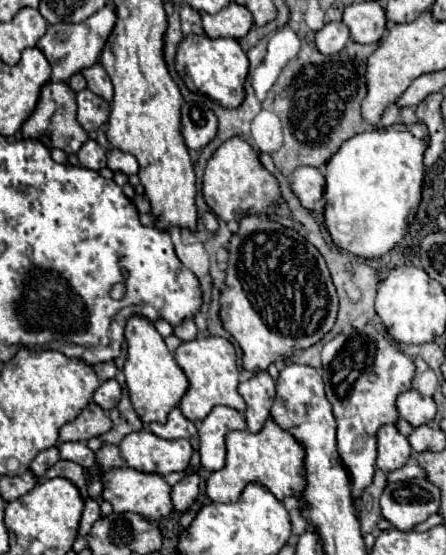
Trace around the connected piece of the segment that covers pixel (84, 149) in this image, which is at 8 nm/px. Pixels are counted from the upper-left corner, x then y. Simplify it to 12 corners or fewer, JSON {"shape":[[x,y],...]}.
{"shape":[[95,140],[79,148],[77,158],[83,168],[105,168],[105,150]]}

